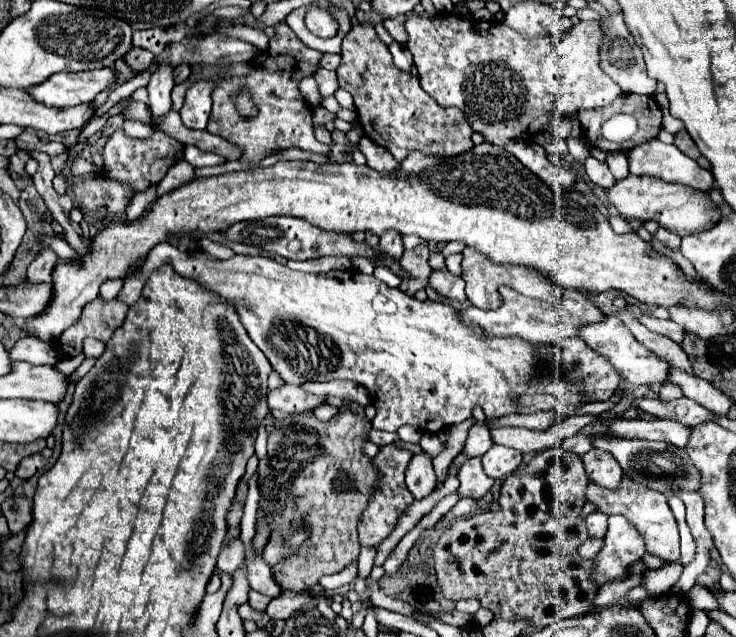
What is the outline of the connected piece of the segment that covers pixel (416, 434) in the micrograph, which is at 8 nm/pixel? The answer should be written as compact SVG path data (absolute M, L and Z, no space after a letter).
M410 425L400 427L396 433L400 435L400 439L402 439L402 441L416 441L416 443L418 443L418 441L420 441L420 437L422 437L422 431L418 431L418 429L410 427Z

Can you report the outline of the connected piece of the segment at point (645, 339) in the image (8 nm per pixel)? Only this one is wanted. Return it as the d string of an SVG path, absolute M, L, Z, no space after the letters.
M620 313L618 319L622 319L622 321L626 323L626 327L634 333L634 337L636 337L642 345L646 345L648 349L652 349L652 351L660 353L662 357L666 357L666 361L668 361L672 367L678 367L678 369L686 371L688 375L696 375L696 373L692 371L692 365L690 365L690 361L688 361L688 355L682 351L682 347L680 347L678 343L674 343L672 339L668 339L668 337L664 337L664 335L658 335L658 333L648 331L644 325L638 323L638 319L630 317L628 313Z

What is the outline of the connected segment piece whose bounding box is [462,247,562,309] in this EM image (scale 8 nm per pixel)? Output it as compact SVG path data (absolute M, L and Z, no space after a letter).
M472 247L464 249L462 271L464 271L464 281L466 281L466 295L472 301L472 305L480 307L480 309L498 309L502 305L502 295L498 293L500 285L508 285L526 297L540 299L540 301L546 301L550 305L560 301L560 297L562 297L562 287L556 285L552 279L548 279L542 271L532 269L532 267L524 267L524 265L492 263L484 253L480 253L478 249L472 249Z

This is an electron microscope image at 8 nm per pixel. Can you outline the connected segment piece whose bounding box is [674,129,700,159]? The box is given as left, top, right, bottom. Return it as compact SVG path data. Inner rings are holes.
M682 129L680 133L676 133L676 141L674 141L674 145L676 145L682 153L686 153L688 157L692 157L692 159L698 159L698 157L700 157L700 151L698 151L696 143L692 141L692 137L688 135L686 129Z

